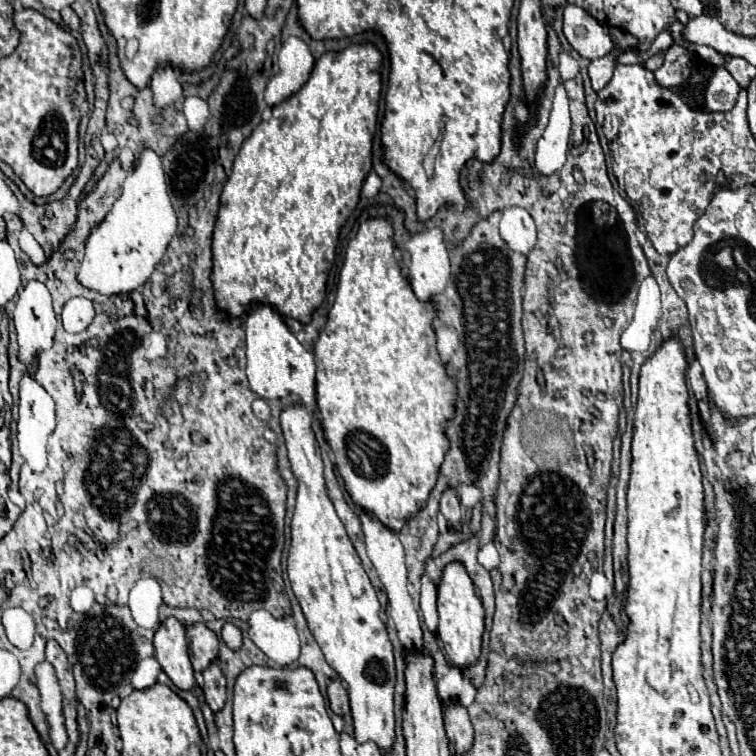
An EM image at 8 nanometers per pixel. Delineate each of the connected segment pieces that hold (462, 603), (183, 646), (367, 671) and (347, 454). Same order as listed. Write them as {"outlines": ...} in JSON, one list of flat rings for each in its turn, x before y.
{"outlines":[[[451,562,443,568,441,586,437,592,437,612,439,612,439,626,437,634,443,640,443,650,453,666,469,666,479,658,481,652,481,636,483,636,483,606,481,598,477,598,473,580,469,578,465,566,461,562]],[[169,616,153,638,155,658,161,664,163,672,173,680,181,690,191,690,195,686,195,674,189,660,189,648,185,640,185,626]],[[291,406,281,414,283,438,289,450,293,474,299,482,295,512,291,520,291,546,287,558,289,582,307,624,325,654,327,664,347,682,351,714,357,742,377,742,385,752,395,740,393,686,395,662,393,646,387,638,385,624,379,618,381,606,377,594,361,566,361,560,339,520,333,502,327,496,323,478,323,460,319,444,309,426,305,406]],[[367,220,361,224,357,236,349,242,345,262,341,268,339,284,337,284,337,296,329,310,329,320,325,328,321,330,317,342,315,342,315,358,317,358,317,380,315,380,315,392,317,392,317,408,321,416,321,426,325,432,325,438,333,450,337,472,341,474,345,482,345,490,349,492,353,504,365,512,371,512,385,528,391,532,399,532,409,518,413,518,419,510,425,508,427,496,437,480,437,470,443,462,443,454,447,450,447,438,443,434,443,424,455,414,455,384,449,378,445,366,439,362,439,354,435,350,435,332,433,332,433,304,431,302,419,302,413,294,413,290,407,286,407,280,403,278,397,260,393,258,393,242,391,242,391,224,389,220]]]}

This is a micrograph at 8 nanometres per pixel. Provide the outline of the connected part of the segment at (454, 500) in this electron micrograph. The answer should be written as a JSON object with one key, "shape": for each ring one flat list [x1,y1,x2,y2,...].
{"shape":[[451,486,445,488,445,492,443,492,443,496,441,496,441,512,443,512,443,516,447,518,447,524,453,526,453,528,459,526,461,520,463,520,459,496,457,496,457,492,455,492]]}

